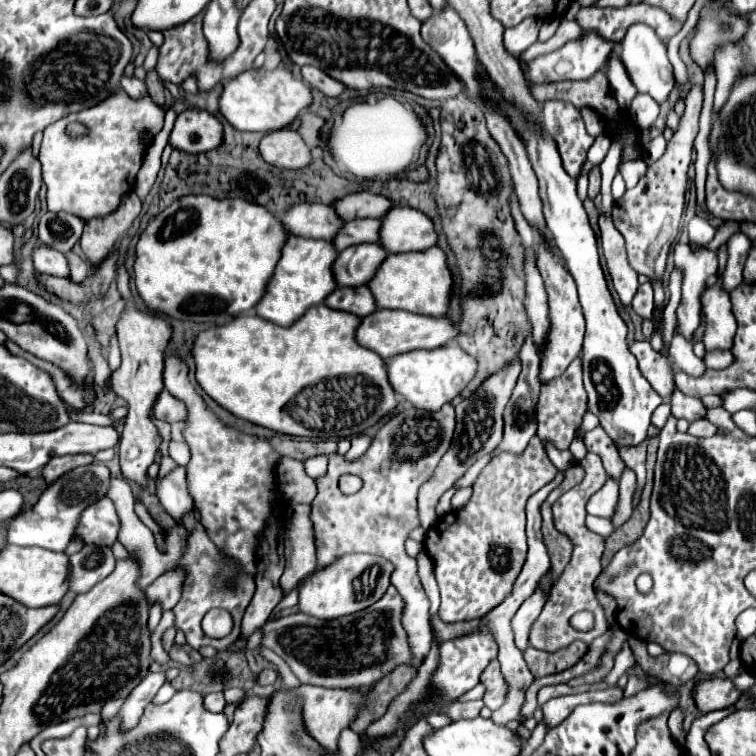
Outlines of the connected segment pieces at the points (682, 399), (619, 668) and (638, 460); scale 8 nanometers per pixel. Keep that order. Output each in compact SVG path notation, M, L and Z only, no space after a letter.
M674 390L670 404L672 404L674 418L686 418L688 422L694 422L694 420L706 416L706 408L704 408L702 400L688 398L686 394L680 394L680 390Z
M624 644L624 648L620 650L620 654L616 656L616 662L614 662L614 668L604 676L604 680L602 680L602 684L616 684L616 680L628 670L628 668L632 668L634 666L634 654L632 654L632 650L628 648L628 644Z
M644 440L640 446L624 446L620 448L620 456L622 460L626 462L628 468L632 468L638 476L638 488L636 488L636 494L642 494L642 488L646 484L646 446L648 446L648 440Z

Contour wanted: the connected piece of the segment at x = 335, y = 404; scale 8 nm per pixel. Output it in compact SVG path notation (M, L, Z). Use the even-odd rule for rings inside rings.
M330 306L308 310L308 314L290 328L280 328L260 316L240 314L230 324L212 326L198 334L192 348L196 380L222 408L258 426L302 438L350 438L378 424L384 416L394 414L398 406L398 394L390 386L386 362L376 352L358 344L358 326L358 316Z

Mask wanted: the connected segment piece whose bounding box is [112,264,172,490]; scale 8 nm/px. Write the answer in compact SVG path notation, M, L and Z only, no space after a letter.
M126 264L118 268L118 278L116 278L118 292L124 300L124 310L120 314L120 320L116 324L118 340L120 340L120 350L122 350L122 364L118 370L112 374L112 390L122 396L128 402L128 416L124 422L122 438L120 438L120 466L122 466L122 476L136 484L138 490L144 490L148 484L148 468L156 462L160 456L160 444L162 436L152 422L152 408L158 400L160 390L164 390L162 374L164 374L164 352L166 346L172 338L172 324L168 318L156 316L142 312L136 306L136 300L130 290L130 276L126 270Z

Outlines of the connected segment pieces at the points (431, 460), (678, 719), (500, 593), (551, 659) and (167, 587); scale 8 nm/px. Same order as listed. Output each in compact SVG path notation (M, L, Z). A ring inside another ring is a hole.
M442 406L436 414L428 414L426 410L418 410L418 408L406 408L400 414L392 416L376 434L374 442L370 444L370 448L366 450L366 454L356 460L356 462L346 462L344 456L332 454L332 462L328 464L328 472L320 478L316 478L316 486L318 486L318 494L312 500L312 510L310 510L310 520L314 526L314 538L316 538L316 558L318 558L318 566L328 566L332 564L336 558L340 558L340 554L348 554L348 552L368 552L368 554L376 554L382 556L386 560L390 560L396 570L394 570L394 586L398 590L398 594L402 596L404 602L404 612L402 612L402 628L406 630L408 636L408 646L412 652L412 668L418 668L424 658L430 652L432 646L432 630L430 630L430 622L428 622L428 608L430 602L426 598L426 592L420 584L418 578L418 564L416 558L410 558L404 550L404 544L410 536L412 530L420 528L420 518L418 518L418 488L430 478L430 474L434 472L434 468L438 466L444 450L448 450L448 442L452 440L452 432L454 432L454 406ZM396 436L402 436L402 458L396 454ZM342 474L358 474L364 480L364 486L360 488L360 492L346 496L340 492L338 488L338 478Z
M676 708L670 718L668 718L668 728L670 728L670 734L672 738L684 748L686 744L686 732L684 732L684 710L682 708Z
M532 438L524 454L500 454L500 458L494 458L474 482L470 502L438 518L426 536L424 548L434 562L434 574L442 596L438 614L444 622L478 618L510 594L528 552L524 532L526 500L548 484L556 472L542 442Z
M572 642L572 646L568 646L564 650L558 650L554 654L538 652L536 648L528 646L524 650L524 660L526 660L532 676L534 678L542 678L542 676L556 674L556 672L562 672L562 670L574 666L584 652L586 652L586 644L584 642Z
M184 568L168 570L166 574L162 574L152 586L146 588L150 604L154 604L154 602L166 602L166 610L174 608L176 602L180 600L184 578L186 578Z

